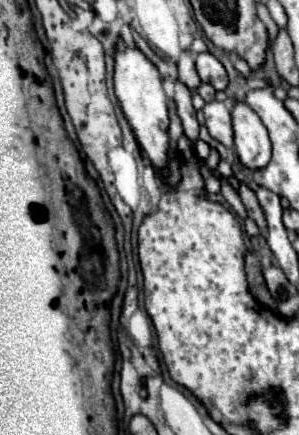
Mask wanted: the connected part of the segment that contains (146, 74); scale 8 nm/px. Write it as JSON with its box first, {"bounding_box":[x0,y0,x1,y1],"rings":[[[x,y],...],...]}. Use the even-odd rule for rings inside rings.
{"bounding_box":[114,48,170,178],"rings":[[[120,48],[116,52],[114,88],[116,88],[116,98],[122,106],[124,118],[128,120],[140,150],[146,154],[146,158],[150,160],[156,174],[160,178],[166,178],[168,148],[170,148],[170,136],[168,136],[170,118],[168,118],[168,98],[162,88],[162,78],[158,74],[158,70],[138,48]]]}

